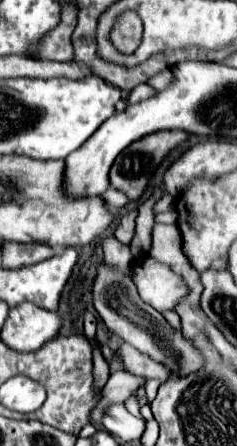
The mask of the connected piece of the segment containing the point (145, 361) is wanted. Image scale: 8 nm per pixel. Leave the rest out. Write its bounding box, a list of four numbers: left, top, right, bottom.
[117,342,169,382]

